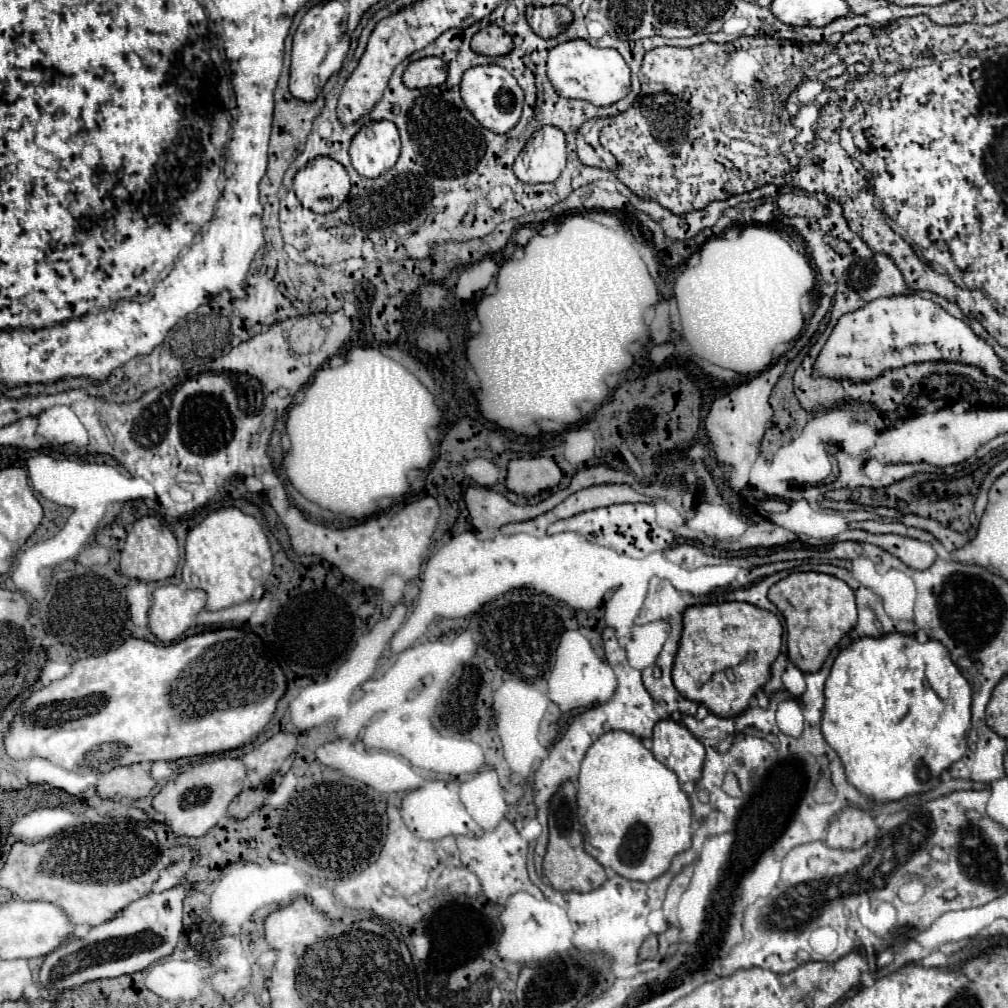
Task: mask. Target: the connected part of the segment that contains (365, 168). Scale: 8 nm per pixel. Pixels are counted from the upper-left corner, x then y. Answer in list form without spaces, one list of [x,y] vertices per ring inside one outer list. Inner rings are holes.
[[[369,121],[353,137],[349,155],[359,175],[377,177],[399,159],[399,147],[399,131],[393,121]]]

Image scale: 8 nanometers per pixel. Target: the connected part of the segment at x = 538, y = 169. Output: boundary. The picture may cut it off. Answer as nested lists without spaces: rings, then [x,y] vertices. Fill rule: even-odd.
[[[545,125],[533,133],[519,157],[513,171],[525,183],[553,183],[565,167],[565,135],[559,127]]]

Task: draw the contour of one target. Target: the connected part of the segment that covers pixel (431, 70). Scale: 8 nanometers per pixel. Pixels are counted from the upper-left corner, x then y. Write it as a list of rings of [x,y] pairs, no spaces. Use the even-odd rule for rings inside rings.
[[[423,57],[419,61],[413,61],[403,73],[403,83],[411,89],[435,87],[445,83],[445,79],[447,79],[447,67],[439,57]]]

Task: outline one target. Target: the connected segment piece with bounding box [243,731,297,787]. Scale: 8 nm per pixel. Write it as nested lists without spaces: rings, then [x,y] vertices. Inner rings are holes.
[[[283,731],[267,739],[253,751],[249,751],[243,757],[243,763],[247,765],[251,787],[261,785],[271,773],[277,773],[283,761],[295,751],[295,747],[297,747],[297,735]]]

